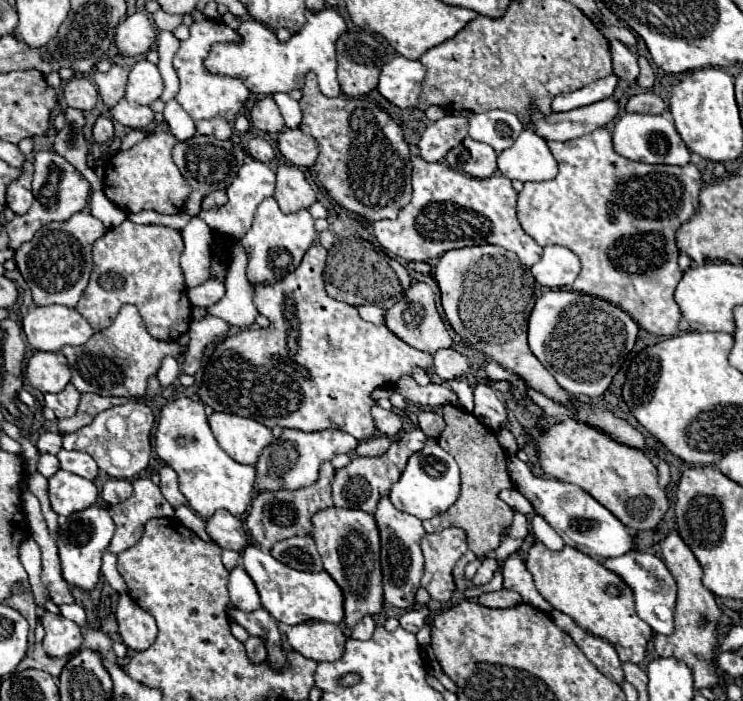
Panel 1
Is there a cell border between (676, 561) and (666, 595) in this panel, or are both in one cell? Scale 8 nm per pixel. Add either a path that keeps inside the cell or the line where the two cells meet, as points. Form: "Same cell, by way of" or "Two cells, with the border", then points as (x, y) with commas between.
Two cells, with the border (654, 634), (670, 635), (675, 628), (674, 612), (677, 600), (677, 584), (660, 555)

